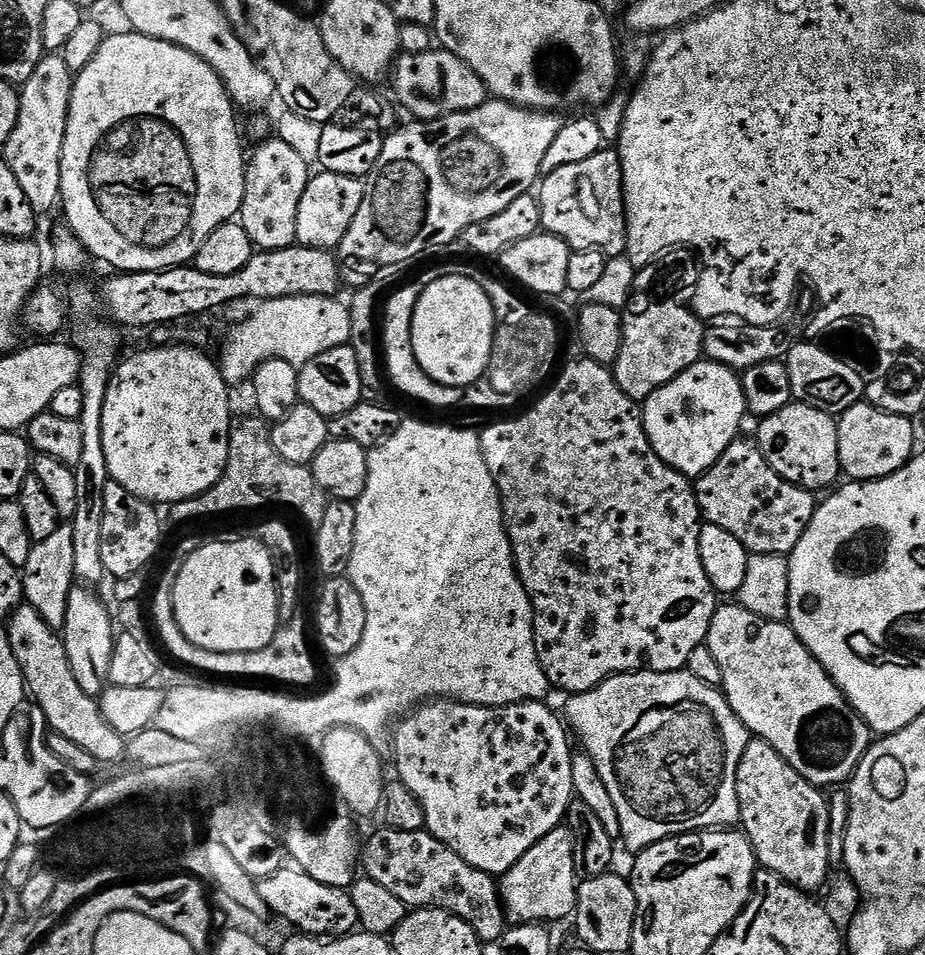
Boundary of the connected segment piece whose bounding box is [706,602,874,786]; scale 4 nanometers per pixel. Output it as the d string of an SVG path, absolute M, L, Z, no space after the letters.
M724 602L717 607L710 622L706 643L718 666L722 666L722 691L728 705L755 739L774 746L774 750L811 784L840 786L851 780L860 759L873 743L874 733L844 697L843 690L829 678L828 671L806 650L791 626L779 620L766 622L758 614L750 614L750 610L738 602Z

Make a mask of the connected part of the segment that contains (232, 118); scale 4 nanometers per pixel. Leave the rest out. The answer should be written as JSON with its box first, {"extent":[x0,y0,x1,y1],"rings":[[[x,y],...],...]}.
{"extent":[60,30,246,272],"rings":[[[123,30],[105,35],[98,54],[80,72],[75,73],[72,82],[72,97],[66,122],[66,142],[62,146],[62,186],[60,204],[64,216],[68,219],[71,235],[80,241],[80,245],[89,257],[109,264],[112,270],[122,272],[165,272],[168,268],[182,268],[195,261],[202,242],[210,238],[218,226],[235,221],[240,215],[242,194],[244,193],[244,169],[246,167],[246,148],[240,145],[242,128],[236,125],[237,109],[232,97],[220,81],[220,76],[202,58],[190,50],[162,42],[158,38],[144,36],[140,32]]]}

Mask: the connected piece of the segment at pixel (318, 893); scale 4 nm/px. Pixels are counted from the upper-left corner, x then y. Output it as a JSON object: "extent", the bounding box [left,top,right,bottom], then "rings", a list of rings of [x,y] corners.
{"extent":[259,866,360,938],"rings":[[[296,866],[277,867],[276,871],[259,881],[260,897],[269,913],[281,916],[293,924],[297,933],[317,938],[335,938],[357,931],[360,919],[352,905],[351,891],[323,885]]]}

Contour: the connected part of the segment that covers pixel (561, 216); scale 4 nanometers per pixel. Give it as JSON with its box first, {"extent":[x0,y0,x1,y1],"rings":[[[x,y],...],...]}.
{"extent":[538,150,628,256],"rings":[[[601,150],[583,162],[561,166],[554,174],[543,177],[538,184],[540,227],[551,236],[562,238],[573,252],[598,250],[603,256],[623,256],[628,250],[628,219],[624,209],[624,183],[619,151]]]}

